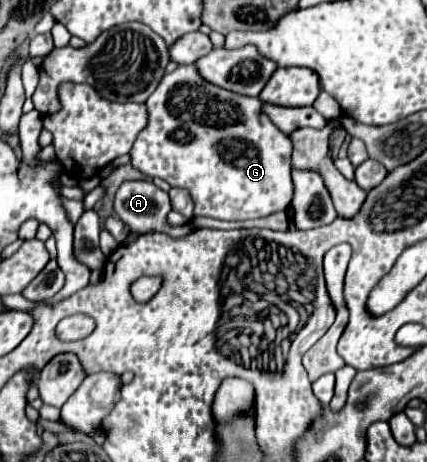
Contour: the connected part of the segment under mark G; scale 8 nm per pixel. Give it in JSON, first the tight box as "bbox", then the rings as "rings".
{"bbox":[130,64,292,220],"rings":[[[190,64],[190,66],[178,66],[172,74],[166,74],[162,78],[162,82],[158,84],[158,88],[152,92],[152,96],[146,100],[146,106],[148,106],[148,126],[140,132],[140,136],[136,138],[136,142],[132,146],[132,152],[130,152],[132,164],[134,164],[134,168],[138,168],[140,172],[144,172],[150,178],[158,176],[158,178],[166,180],[170,186],[190,190],[190,194],[194,198],[194,204],[196,204],[194,206],[194,216],[210,216],[210,218],[218,218],[218,220],[250,220],[250,218],[268,216],[268,214],[278,212],[278,210],[286,210],[286,206],[290,206],[290,202],[292,202],[292,178],[290,178],[290,172],[292,172],[292,164],[290,164],[292,142],[286,134],[282,134],[270,122],[268,116],[264,116],[260,112],[260,108],[262,108],[260,98],[240,96],[240,94],[228,92],[228,90],[222,90],[214,84],[208,84],[202,78],[198,78],[196,68]]]}

